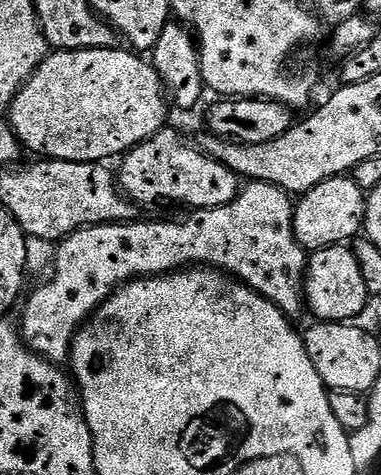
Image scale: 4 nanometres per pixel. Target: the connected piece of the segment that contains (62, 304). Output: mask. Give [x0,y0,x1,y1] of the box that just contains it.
[22,181,309,365]

